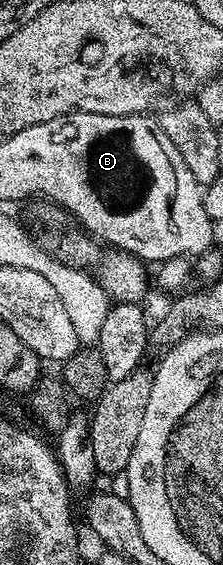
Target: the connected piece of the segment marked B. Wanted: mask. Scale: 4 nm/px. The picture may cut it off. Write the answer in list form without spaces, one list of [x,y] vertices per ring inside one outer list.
[[[152,123],[152,130],[154,142],[162,148],[160,166],[158,164],[148,166],[148,150],[134,148],[130,130],[112,130],[112,132],[98,136],[88,146],[88,150],[86,150],[86,182],[90,184],[90,190],[96,196],[98,204],[106,212],[110,212],[112,216],[126,216],[126,214],[138,210],[142,204],[148,204],[148,196],[156,184],[156,176],[154,176],[152,168],[164,168],[164,156],[166,156],[168,168],[172,170],[172,190],[166,200],[168,222],[170,222],[172,236],[176,236],[176,240],[180,244],[180,234],[188,236],[190,232],[194,232],[194,218],[200,218],[200,206],[204,206],[202,201],[203,185],[198,184],[196,178],[192,178],[192,174],[184,166],[184,158],[180,158],[176,146],[172,146],[168,134],[164,134],[161,123]]]

